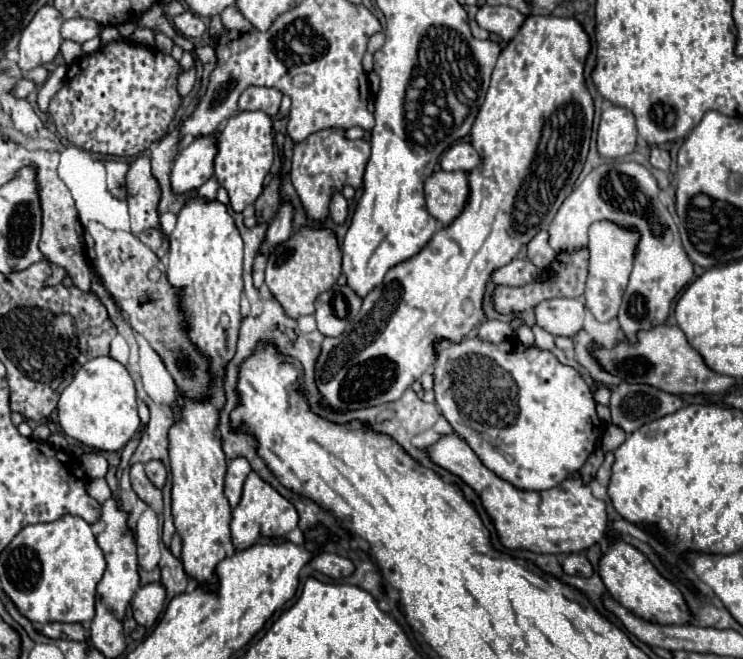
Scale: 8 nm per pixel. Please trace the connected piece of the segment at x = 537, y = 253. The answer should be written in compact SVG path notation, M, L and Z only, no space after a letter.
M540 231L528 245L526 245L526 253L528 253L528 259L538 267L538 269L546 269L554 257L556 257L556 251L550 249L548 245L548 231Z

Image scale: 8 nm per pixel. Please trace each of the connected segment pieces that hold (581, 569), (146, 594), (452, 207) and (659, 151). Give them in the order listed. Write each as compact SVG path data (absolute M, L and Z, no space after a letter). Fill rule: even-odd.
M570 553L562 561L562 569L568 575L580 575L580 577L590 577L592 575L592 565L584 557L584 553Z
M160 583L140 587L132 599L132 613L136 623L150 629L164 609L164 599L166 599L166 591L162 589Z
M436 171L424 183L424 197L428 213L448 227L468 203L468 175L462 171Z
M652 147L652 153L650 153L650 163L652 163L652 167L656 167L656 169L668 171L668 169L670 169L672 159L670 159L670 153L668 153L666 149L662 149L662 147Z

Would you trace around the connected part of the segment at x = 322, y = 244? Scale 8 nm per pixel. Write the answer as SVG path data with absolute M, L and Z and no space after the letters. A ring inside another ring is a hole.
M304 227L286 243L278 245L266 263L266 285L282 305L284 313L292 319L312 315L314 299L328 291L342 273L342 255L336 237L328 229Z

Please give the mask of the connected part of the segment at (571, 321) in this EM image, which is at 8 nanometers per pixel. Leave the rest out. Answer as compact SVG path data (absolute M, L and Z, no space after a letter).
M550 299L536 305L536 323L554 337L574 337L582 329L584 303L580 299Z

